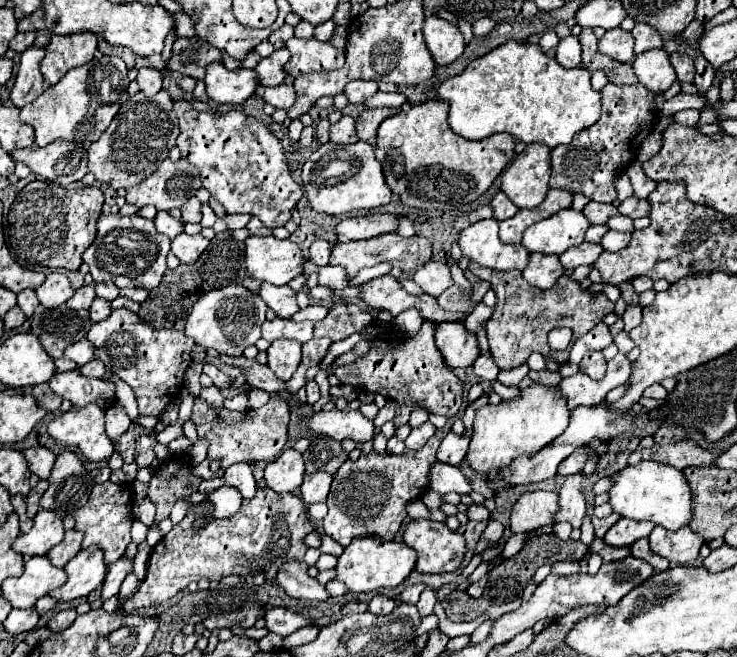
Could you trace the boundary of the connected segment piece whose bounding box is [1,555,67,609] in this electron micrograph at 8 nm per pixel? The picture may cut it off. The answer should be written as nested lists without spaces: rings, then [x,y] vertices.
[[[45,555],[31,557],[25,561],[25,573],[21,577],[9,577],[3,581],[1,593],[9,599],[13,607],[29,609],[39,597],[61,587],[65,581],[65,569],[51,565]]]

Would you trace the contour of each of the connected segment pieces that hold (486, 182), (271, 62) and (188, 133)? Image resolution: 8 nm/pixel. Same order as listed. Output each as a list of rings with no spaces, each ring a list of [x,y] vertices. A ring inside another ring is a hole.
[[[427,101],[379,125],[375,155],[383,161],[387,185],[395,195],[405,197],[405,205],[409,207],[459,209],[483,195],[515,155],[513,137],[507,133],[497,133],[483,141],[469,141],[455,135],[447,125],[447,111],[449,105],[445,101]]]
[[[279,49],[273,55],[261,59],[261,63],[255,67],[261,85],[265,87],[277,87],[287,79],[287,71],[285,71],[285,63],[289,61],[289,49]]]
[[[175,101],[173,111],[179,119],[181,135],[177,147],[181,155],[199,167],[203,187],[217,199],[227,213],[249,213],[259,217],[269,229],[281,227],[291,219],[291,211],[303,191],[291,177],[289,161],[281,141],[255,117],[241,111],[201,113],[189,101]]]

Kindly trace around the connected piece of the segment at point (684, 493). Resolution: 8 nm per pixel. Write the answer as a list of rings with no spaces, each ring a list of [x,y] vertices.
[[[641,461],[635,467],[625,467],[623,471],[615,473],[615,485],[609,493],[613,511],[623,517],[651,521],[669,531],[677,531],[691,523],[691,487],[685,475],[673,467],[655,461]]]

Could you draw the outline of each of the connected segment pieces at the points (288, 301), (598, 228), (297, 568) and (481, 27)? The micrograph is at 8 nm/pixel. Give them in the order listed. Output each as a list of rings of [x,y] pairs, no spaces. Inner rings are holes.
[[[263,283],[259,295],[281,319],[291,319],[299,311],[295,291],[289,285],[277,287],[277,285],[271,285],[271,283]]]
[[[591,225],[591,227],[587,229],[585,239],[587,239],[589,243],[599,243],[601,237],[603,237],[607,231],[609,231],[609,227],[605,227],[605,225]]]
[[[289,561],[285,569],[279,571],[277,575],[277,585],[285,589],[289,597],[295,599],[309,599],[309,601],[327,601],[331,595],[327,589],[313,577],[307,575],[307,565]]]
[[[479,19],[479,21],[473,23],[473,35],[475,35],[475,37],[483,37],[483,35],[491,33],[493,27],[495,27],[493,21],[489,21],[489,19]]]

